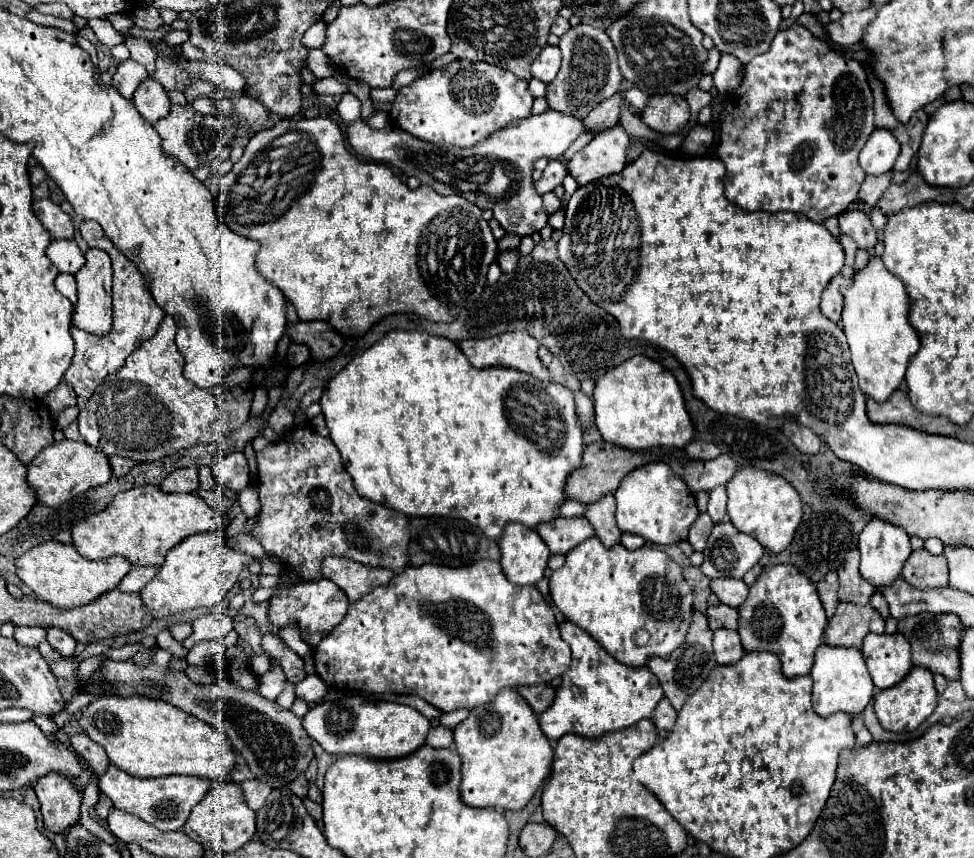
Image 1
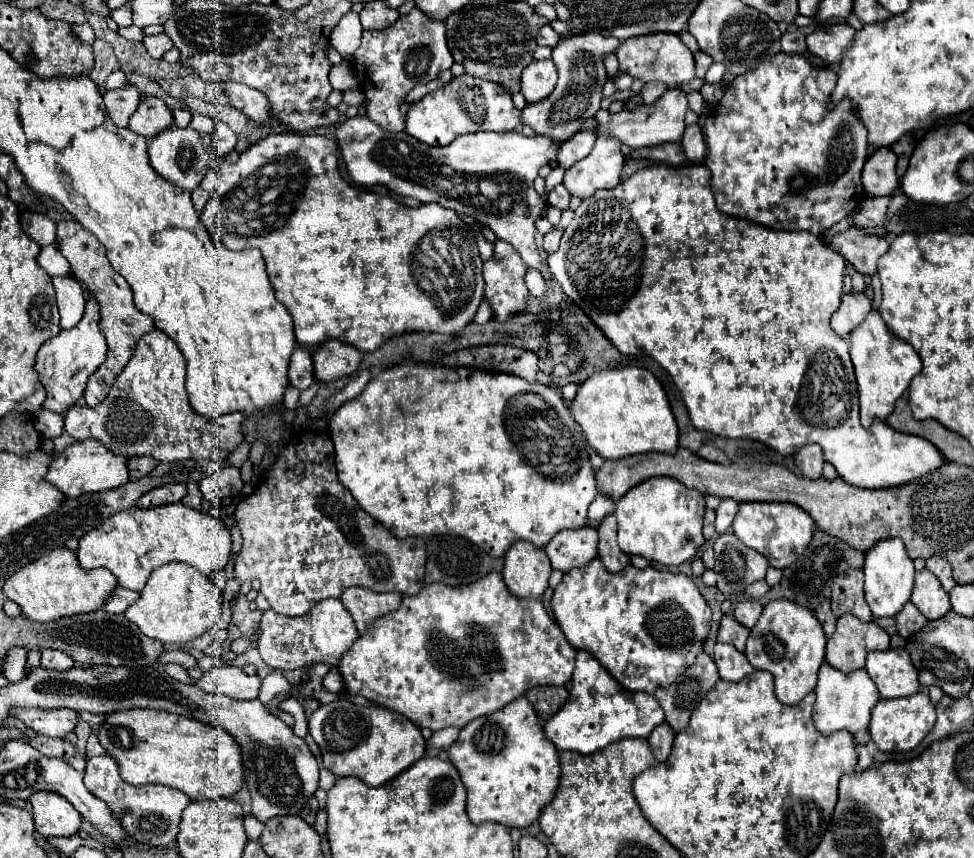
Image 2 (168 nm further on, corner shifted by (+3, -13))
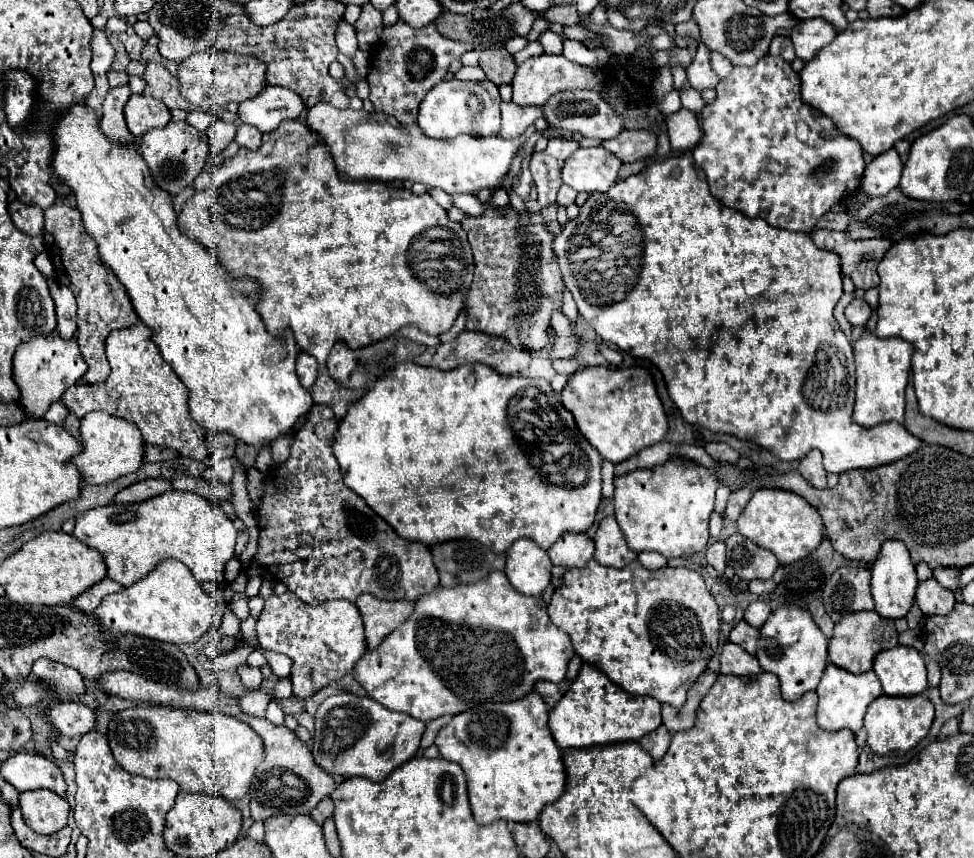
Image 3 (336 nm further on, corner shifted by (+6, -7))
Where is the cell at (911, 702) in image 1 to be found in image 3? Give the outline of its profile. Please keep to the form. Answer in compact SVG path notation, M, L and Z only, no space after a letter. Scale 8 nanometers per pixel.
M882 695L868 705L868 711L864 717L864 729L868 733L868 747L876 755L906 753L928 735L932 721L934 721L934 705L924 695L914 695L914 697Z

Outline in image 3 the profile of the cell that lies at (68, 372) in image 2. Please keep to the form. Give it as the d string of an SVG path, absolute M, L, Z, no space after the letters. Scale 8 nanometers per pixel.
M52 331L50 335L34 337L32 341L18 345L14 353L12 375L14 375L14 381L18 383L20 407L24 409L26 417L34 417L34 419L44 417L50 403L58 401L68 387L76 385L80 377L86 373L86 369L88 365L80 355L78 343L74 339L64 341L56 331Z

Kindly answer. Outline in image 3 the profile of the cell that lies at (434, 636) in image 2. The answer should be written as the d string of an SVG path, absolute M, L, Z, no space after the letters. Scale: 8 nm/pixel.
M494 571L490 573L488 579L484 581L478 581L474 585L458 585L458 587L452 587L452 589L444 589L444 587L438 587L434 593L426 593L424 597L420 597L416 601L416 609L412 613L412 617L394 633L390 633L386 637L386 641L380 643L380 647L376 651L366 651L366 655L358 661L358 665L354 667L354 673L356 673L356 679L358 683L366 689L366 693L382 703L384 707L388 709L394 709L394 711L402 711L402 713L408 713L424 723L440 717L440 715L456 715L456 713L462 713L466 709L472 709L476 705L482 705L482 703L498 703L498 701L516 701L516 699L522 699L524 695L528 695L532 689L534 689L534 683L536 681L552 681L552 683L560 683L564 677L566 677L566 667L568 667L568 661L572 659L574 655L574 647L572 647L572 641L570 637L558 629L550 617L548 617L548 611L546 611L546 603L540 599L540 597L526 597L522 593L518 593L504 571Z

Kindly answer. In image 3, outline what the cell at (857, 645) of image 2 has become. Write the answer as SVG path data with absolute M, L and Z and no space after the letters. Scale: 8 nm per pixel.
M860 611L846 615L840 623L834 627L834 637L828 645L828 657L830 663L850 671L850 673L866 673L872 669L874 657L884 651L898 645L898 631L894 627L892 619L880 617L876 611Z

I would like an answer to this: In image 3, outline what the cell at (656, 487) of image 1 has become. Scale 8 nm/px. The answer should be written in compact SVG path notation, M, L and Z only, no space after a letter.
M668 461L664 465L656 465L650 469L634 469L626 475L620 475L614 479L614 487L616 519L632 551L658 551L664 557L682 557L702 551L708 545L708 519L714 511L714 495L718 489L718 481L708 467L692 461Z

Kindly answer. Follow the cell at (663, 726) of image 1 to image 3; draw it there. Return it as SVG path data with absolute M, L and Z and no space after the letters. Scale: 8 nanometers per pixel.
M660 725L656 731L644 735L638 743L642 745L642 749L646 749L646 753L650 753L654 757L654 761L660 761L670 745L670 737L672 735L668 733L668 729L664 725Z

